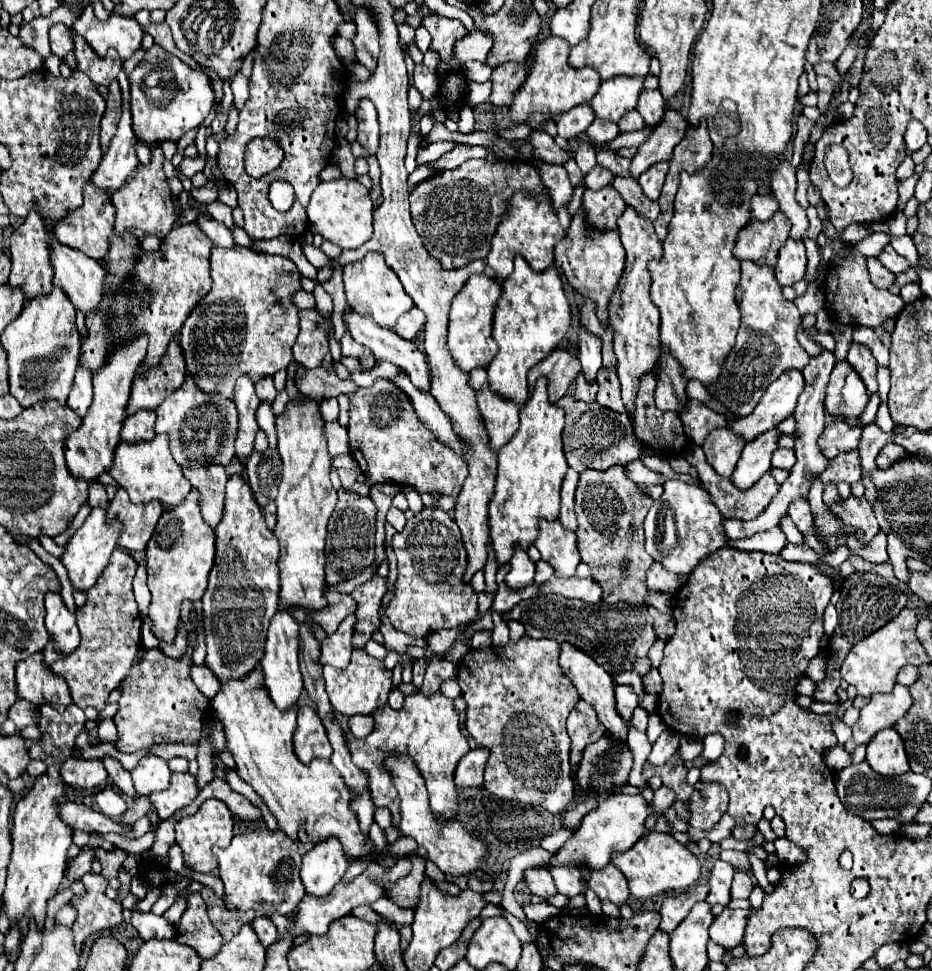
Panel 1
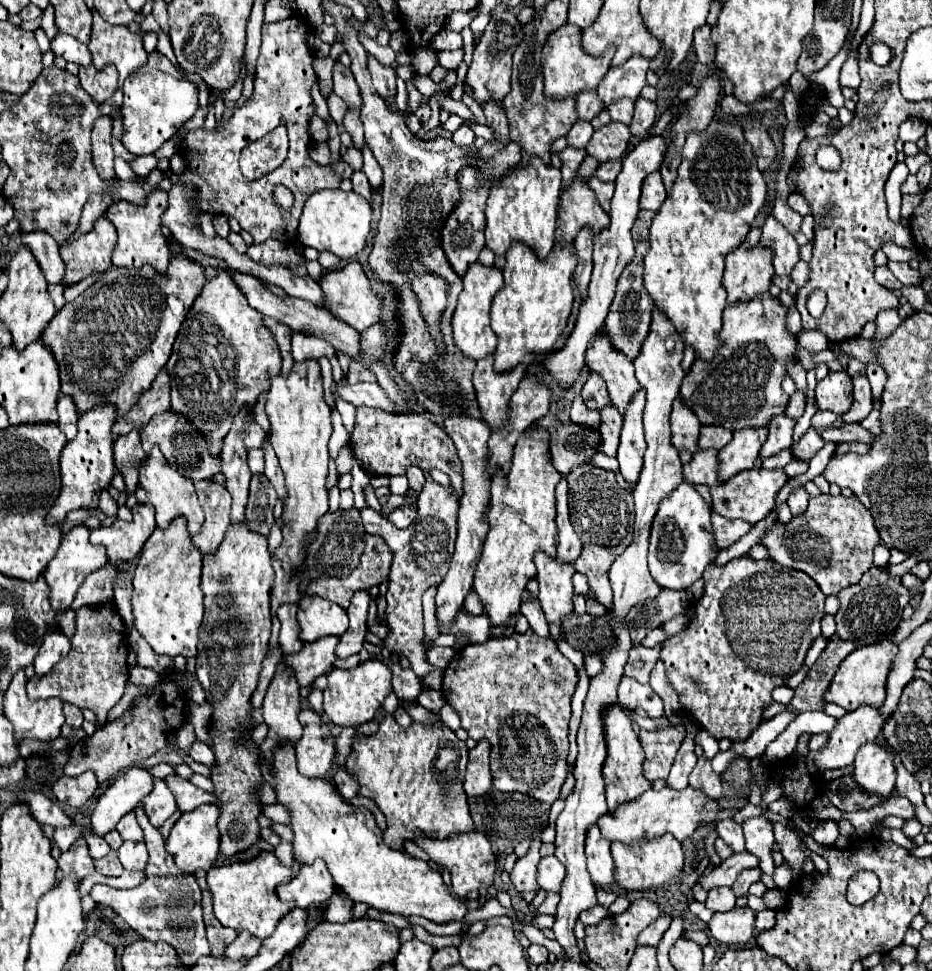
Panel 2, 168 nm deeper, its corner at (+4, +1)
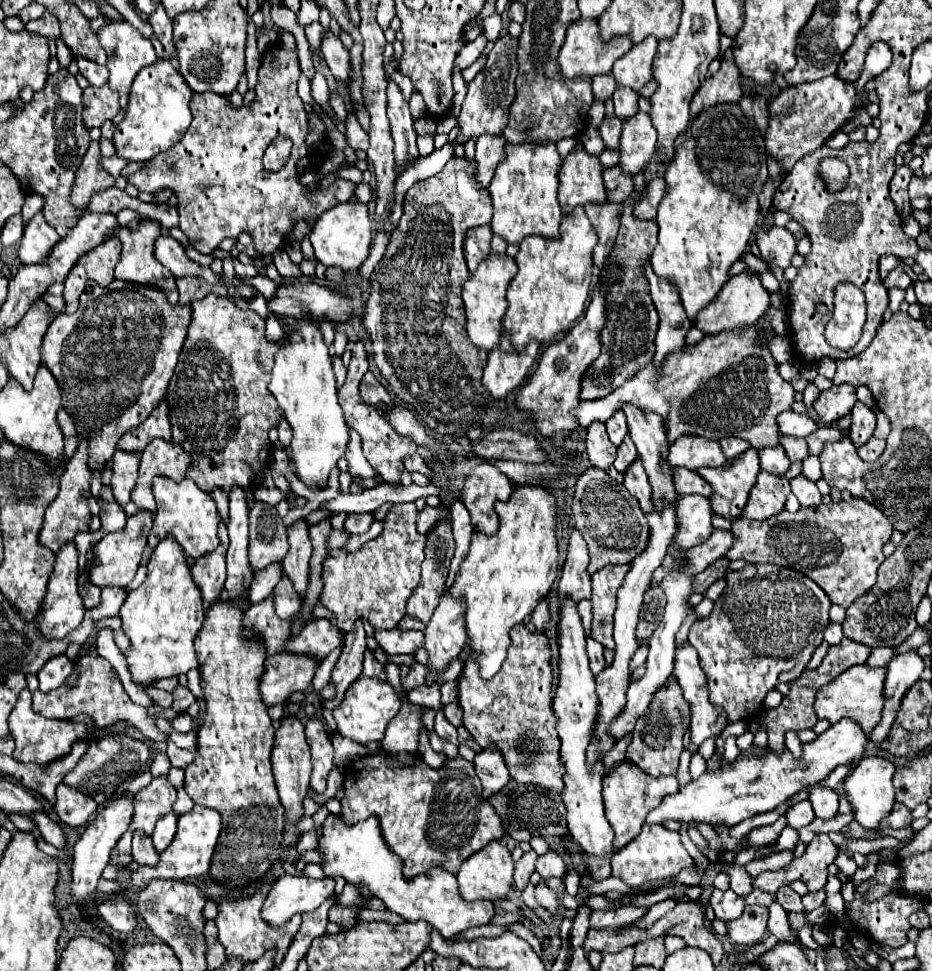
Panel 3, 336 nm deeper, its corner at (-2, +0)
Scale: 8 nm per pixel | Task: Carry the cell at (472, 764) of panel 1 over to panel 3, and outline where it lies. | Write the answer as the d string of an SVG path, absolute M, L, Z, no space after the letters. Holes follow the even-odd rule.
M491 745L485 751L477 753L473 765L477 769L477 777L481 779L485 799L489 799L497 791L501 791L507 785L507 781L511 779L505 759L503 759L501 751L497 749L497 745Z

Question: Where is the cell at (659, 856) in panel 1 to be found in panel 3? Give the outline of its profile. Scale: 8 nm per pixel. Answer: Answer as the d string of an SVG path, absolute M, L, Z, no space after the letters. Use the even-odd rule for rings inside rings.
M647 823L643 825L641 833L629 845L625 845L621 851L617 851L611 859L613 877L619 877L623 883L627 883L631 887L639 887L647 881L655 881L655 879L673 877L681 869L691 867L691 865L693 865L693 859L681 845L679 833L673 833L673 831L665 829L663 825L647 825Z

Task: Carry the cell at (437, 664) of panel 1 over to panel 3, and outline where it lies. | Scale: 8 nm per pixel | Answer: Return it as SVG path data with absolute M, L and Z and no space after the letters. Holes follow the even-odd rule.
M437 711L437 717L435 717L435 733L437 733L441 739L445 739L445 741L449 741L449 743L453 743L453 745L459 747L457 729L445 719L443 711Z

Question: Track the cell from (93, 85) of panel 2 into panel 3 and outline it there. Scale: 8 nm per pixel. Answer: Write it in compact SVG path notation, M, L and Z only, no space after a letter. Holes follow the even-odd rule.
M87 87L83 91L83 123L87 129L101 127L105 121L113 119L119 111L119 95L103 87Z

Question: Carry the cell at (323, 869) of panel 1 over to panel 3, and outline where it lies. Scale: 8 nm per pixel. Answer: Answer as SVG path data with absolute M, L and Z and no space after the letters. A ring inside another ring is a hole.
M286 874L271 887L261 909L261 917L267 921L267 925L285 925L297 913L315 911L333 895L333 889L333 879Z

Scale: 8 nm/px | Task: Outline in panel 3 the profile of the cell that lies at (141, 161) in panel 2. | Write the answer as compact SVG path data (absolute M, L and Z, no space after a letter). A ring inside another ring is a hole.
M101 157L101 165L103 165L103 169L107 169L107 173L111 173L113 177L119 177L119 173L127 165L127 161L121 157Z

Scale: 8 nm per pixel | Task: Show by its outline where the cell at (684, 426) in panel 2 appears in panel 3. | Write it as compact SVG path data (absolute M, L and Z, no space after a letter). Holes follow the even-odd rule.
M685 435L679 437L669 447L667 459L671 467L687 467L687 469L719 467L727 461L719 443L703 437L685 437Z

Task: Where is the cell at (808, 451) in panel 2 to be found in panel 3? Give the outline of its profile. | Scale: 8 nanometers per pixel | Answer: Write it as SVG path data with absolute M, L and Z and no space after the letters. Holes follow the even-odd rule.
M781 435L779 443L785 449L785 453L787 453L791 463L803 461L807 457L807 443L805 443L805 439L795 439L795 437L783 437Z

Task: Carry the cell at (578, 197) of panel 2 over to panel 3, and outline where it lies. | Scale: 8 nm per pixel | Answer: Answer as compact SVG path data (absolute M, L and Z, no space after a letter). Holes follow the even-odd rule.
M575 147L559 169L559 203L563 213L571 213L577 205L603 203L607 199L603 185L603 165L599 157L589 155L583 147Z

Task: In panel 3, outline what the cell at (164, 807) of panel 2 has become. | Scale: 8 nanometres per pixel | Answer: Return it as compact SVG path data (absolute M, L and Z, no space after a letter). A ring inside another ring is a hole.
M165 777L153 779L147 787L143 787L135 795L135 805L133 805L135 811L129 831L143 831L151 835L155 823L173 809L175 799L177 799L177 791L175 787L169 785Z

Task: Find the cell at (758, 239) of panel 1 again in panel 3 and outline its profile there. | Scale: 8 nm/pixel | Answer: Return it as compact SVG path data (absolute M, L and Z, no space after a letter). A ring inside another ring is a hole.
M743 271L741 275L729 279L723 285L723 289L715 297L715 301L711 301L711 305L707 305L705 309L701 309L697 313L695 327L701 329L705 335L715 335L721 331L737 331L741 327L755 325L763 317L767 307L769 307L769 293L763 289L757 273Z

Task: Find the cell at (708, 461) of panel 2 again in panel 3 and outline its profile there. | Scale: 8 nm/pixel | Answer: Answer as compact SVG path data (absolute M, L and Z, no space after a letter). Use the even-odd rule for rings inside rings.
M675 467L673 469L673 483L675 483L675 491L679 497L683 495L703 495L703 497L711 497L713 489L711 485L707 485L707 481L703 481L703 477L699 477L695 471L685 469L685 467Z

